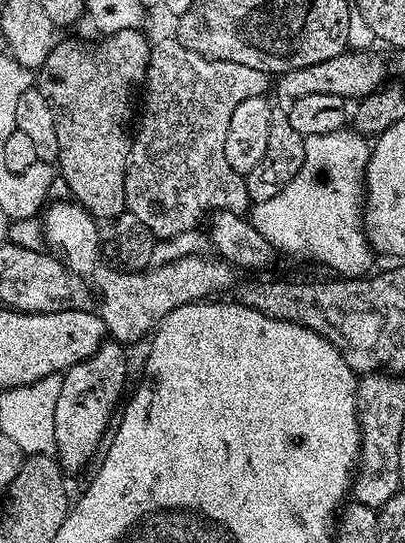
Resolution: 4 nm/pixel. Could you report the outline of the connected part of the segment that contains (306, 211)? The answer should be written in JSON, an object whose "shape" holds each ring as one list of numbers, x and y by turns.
{"shape":[[353,129,308,136,299,173,295,173,292,181,280,188,275,197,258,202,252,208,251,222,255,229,259,229,278,252,314,259,346,279,368,276,374,270,375,258,365,235,363,218,365,170,370,150,366,136,358,135]]}

